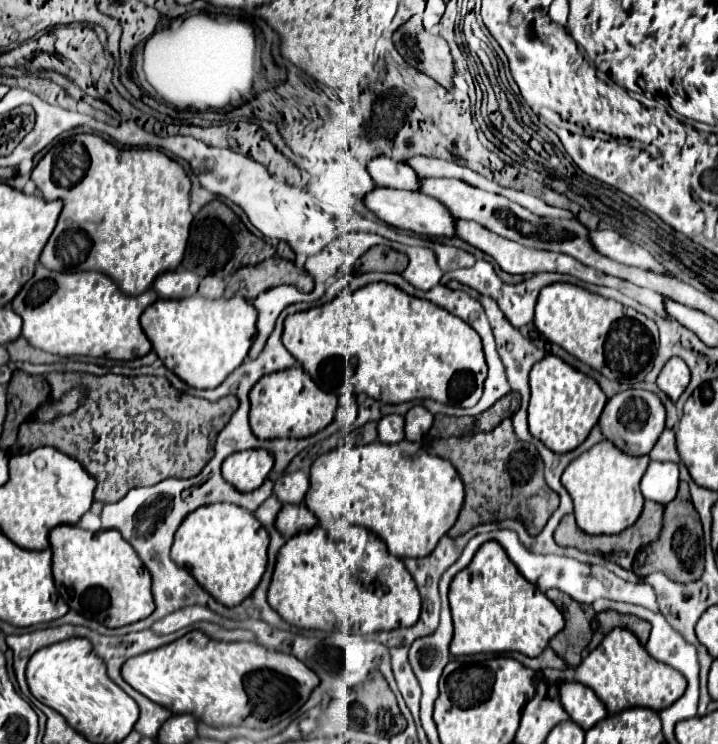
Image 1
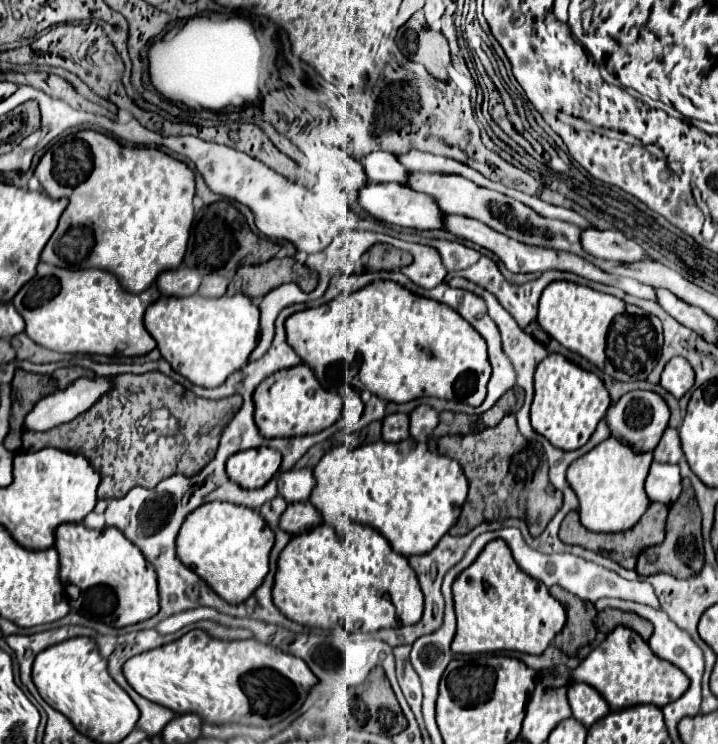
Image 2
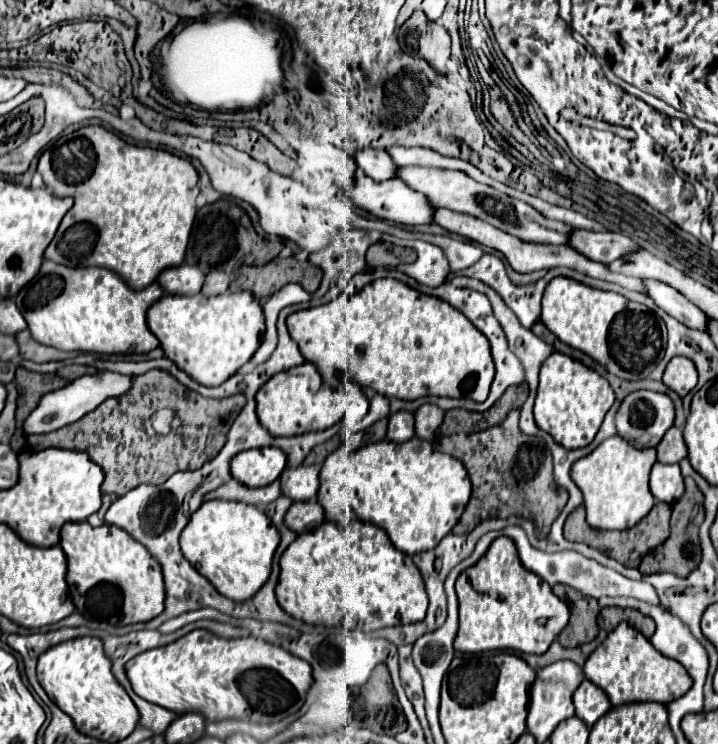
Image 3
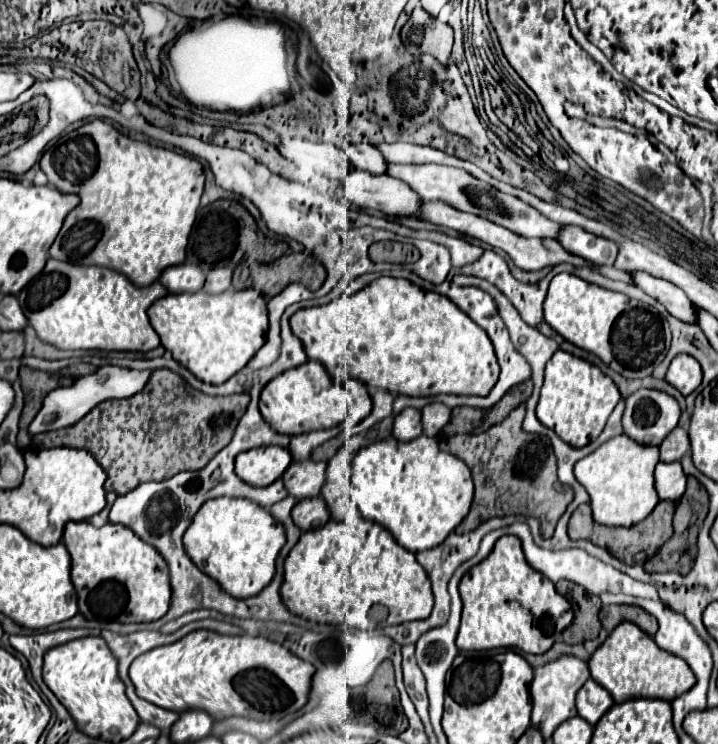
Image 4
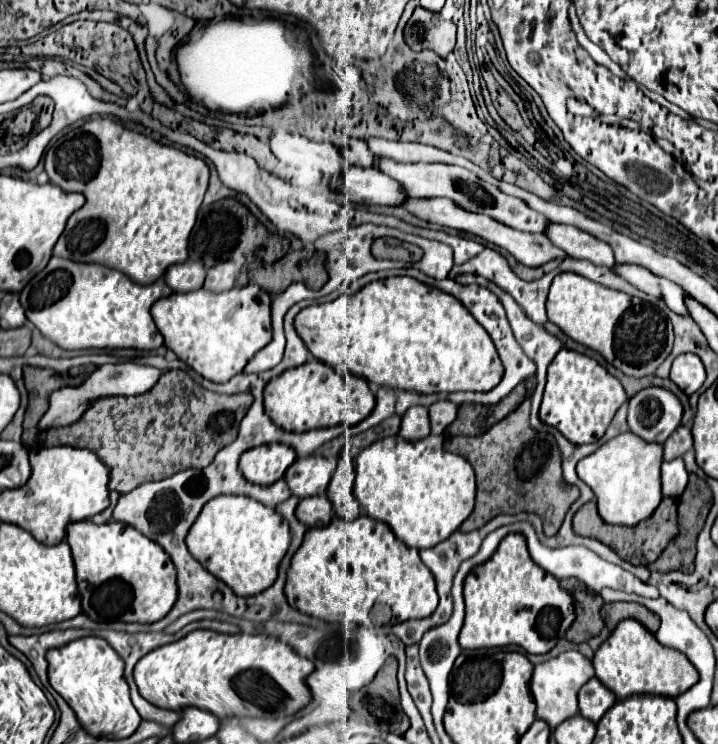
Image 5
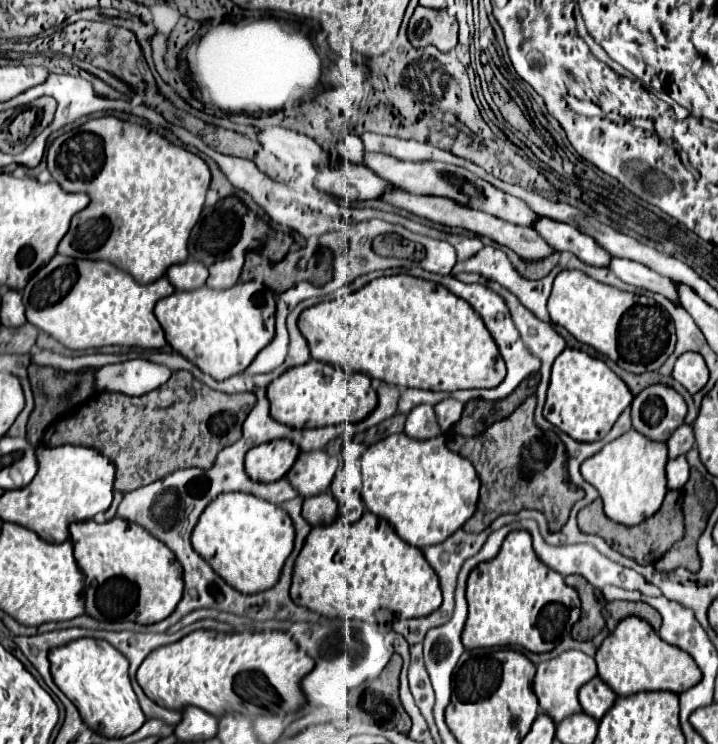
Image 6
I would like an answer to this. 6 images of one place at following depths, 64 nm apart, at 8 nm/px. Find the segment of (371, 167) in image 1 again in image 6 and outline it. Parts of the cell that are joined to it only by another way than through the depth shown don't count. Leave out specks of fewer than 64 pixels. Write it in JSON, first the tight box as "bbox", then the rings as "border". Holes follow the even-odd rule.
{"bbox":[332,134,364,164],"border":[[[346,134],[342,136],[340,142],[336,142],[336,146],[332,148],[332,152],[346,160],[346,162],[354,162],[354,164],[360,164],[362,162],[362,156],[364,156],[364,146],[362,146],[362,140],[354,134]]]}

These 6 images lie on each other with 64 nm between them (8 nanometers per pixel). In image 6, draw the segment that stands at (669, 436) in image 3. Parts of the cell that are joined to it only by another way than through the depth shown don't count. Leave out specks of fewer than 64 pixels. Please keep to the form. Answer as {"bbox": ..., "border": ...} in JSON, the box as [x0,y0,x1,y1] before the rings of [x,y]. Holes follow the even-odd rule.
{"bbox":[668,424,694,458],"border":[[[682,424],[668,440],[668,458],[686,454],[694,446],[694,430],[688,424]]]}

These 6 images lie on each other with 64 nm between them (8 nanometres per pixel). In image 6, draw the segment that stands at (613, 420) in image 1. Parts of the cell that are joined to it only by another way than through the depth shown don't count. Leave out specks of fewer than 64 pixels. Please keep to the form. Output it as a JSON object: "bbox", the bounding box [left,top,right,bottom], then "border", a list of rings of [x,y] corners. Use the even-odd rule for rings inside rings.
{"bbox":[632,384,688,442],"border":[[[652,384],[634,396],[632,426],[640,434],[666,442],[672,432],[684,424],[688,406],[684,398],[666,384]]]}

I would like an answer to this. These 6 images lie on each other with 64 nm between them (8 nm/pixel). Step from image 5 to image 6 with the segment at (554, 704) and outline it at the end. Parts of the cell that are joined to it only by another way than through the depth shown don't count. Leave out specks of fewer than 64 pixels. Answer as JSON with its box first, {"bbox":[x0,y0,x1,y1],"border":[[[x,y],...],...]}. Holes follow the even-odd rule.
{"bbox":[534,650,596,722],"border":[[[568,650],[562,652],[560,656],[540,662],[534,678],[534,694],[538,696],[542,712],[554,718],[554,722],[564,720],[570,714],[580,712],[580,702],[578,702],[578,690],[582,684],[592,680],[596,676],[596,662],[592,656],[580,652],[580,650]]]}

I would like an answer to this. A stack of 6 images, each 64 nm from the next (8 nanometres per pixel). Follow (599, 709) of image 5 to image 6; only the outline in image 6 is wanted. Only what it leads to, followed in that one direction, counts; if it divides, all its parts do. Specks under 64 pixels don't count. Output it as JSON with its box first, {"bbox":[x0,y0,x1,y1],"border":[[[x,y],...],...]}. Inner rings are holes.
{"bbox":[580,678,616,720],"border":[[[592,678],[590,682],[586,682],[582,688],[580,688],[580,704],[582,704],[582,710],[586,714],[590,714],[592,718],[600,720],[608,708],[612,708],[616,700],[616,694],[614,690],[602,680],[602,678]]]}

